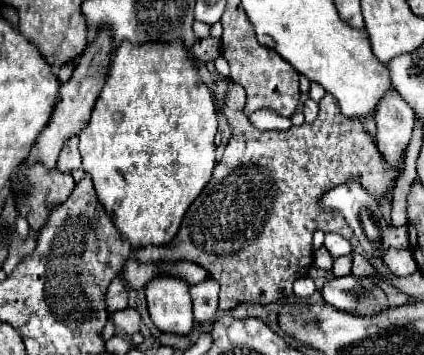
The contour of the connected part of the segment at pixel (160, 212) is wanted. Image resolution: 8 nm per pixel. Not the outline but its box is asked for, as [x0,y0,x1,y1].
[79,41,217,251]

